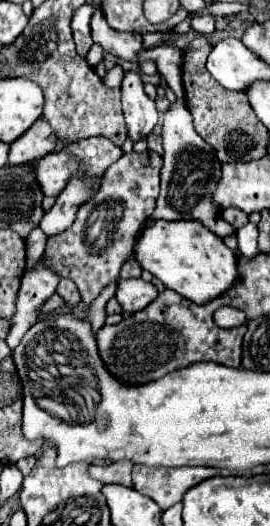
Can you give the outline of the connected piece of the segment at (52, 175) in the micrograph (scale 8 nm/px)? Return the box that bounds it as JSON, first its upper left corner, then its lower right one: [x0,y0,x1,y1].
[34,136,122,198]

